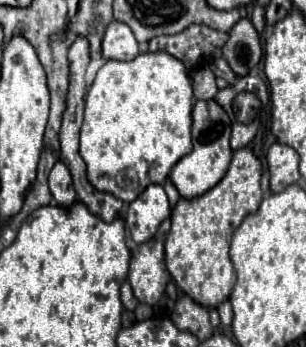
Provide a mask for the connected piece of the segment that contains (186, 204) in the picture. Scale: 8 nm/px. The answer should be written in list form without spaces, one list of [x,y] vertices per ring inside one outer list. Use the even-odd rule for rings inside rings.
[[[238,149],[234,151],[228,173],[216,187],[196,199],[180,199],[172,211],[172,229],[166,239],[166,269],[184,295],[208,309],[226,301],[234,289],[236,273],[228,257],[228,247],[234,229],[262,201],[260,177],[260,161],[254,153],[250,149]]]

